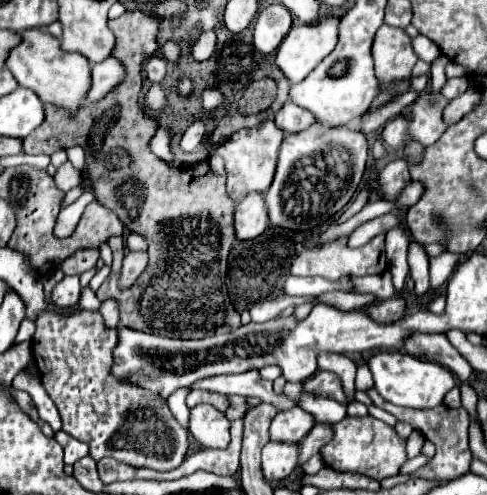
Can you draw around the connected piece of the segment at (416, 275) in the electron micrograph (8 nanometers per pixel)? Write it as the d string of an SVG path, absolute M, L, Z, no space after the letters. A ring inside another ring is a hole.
M410 242L408 246L408 264L410 264L410 276L416 282L416 294L422 296L430 288L430 262L428 252L418 242Z

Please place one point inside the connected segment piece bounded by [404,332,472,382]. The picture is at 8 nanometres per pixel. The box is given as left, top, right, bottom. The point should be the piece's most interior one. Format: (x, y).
(435, 347)

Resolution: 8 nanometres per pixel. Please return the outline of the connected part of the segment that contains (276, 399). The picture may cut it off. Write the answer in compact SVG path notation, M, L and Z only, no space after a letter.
M248 370L242 374L226 374L226 376L212 376L192 384L192 388L202 388L218 394L240 394L246 398L260 398L260 402L276 404L278 410L294 408L296 400L288 398L286 394L276 394L270 380L258 378L256 370Z

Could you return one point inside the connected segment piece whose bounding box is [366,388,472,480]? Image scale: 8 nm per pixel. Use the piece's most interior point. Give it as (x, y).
(447, 427)

